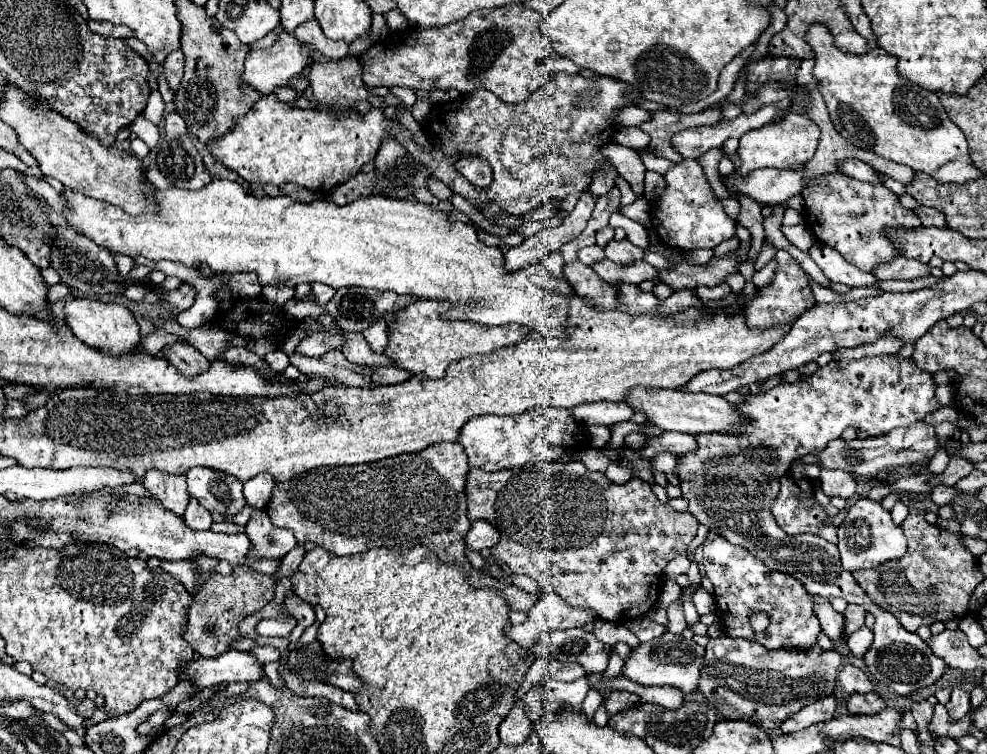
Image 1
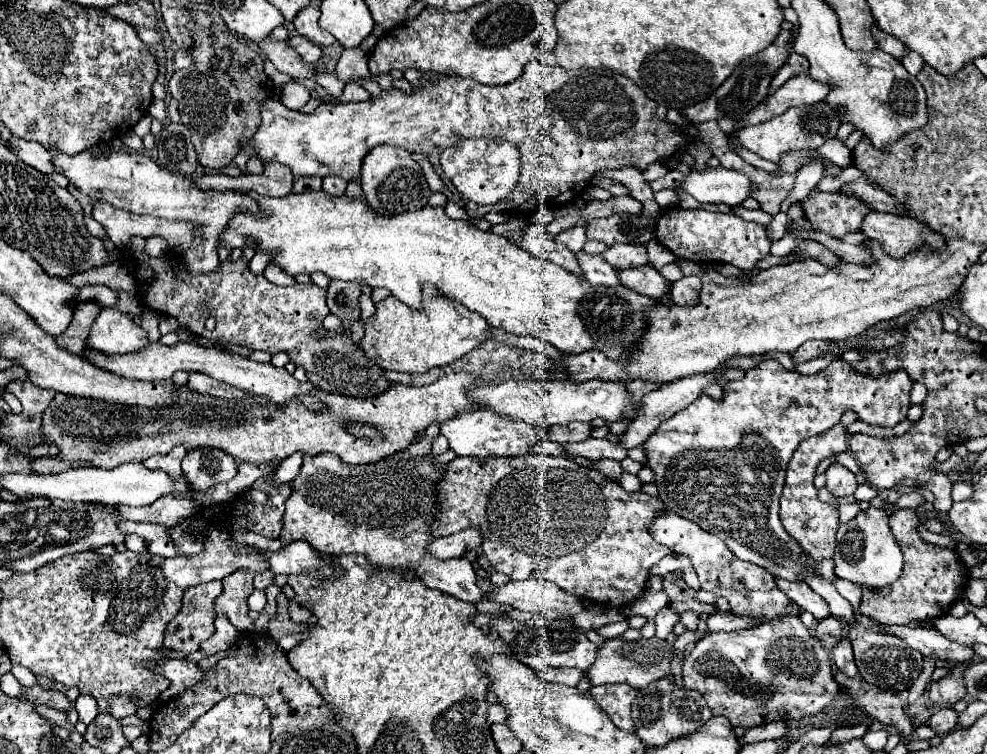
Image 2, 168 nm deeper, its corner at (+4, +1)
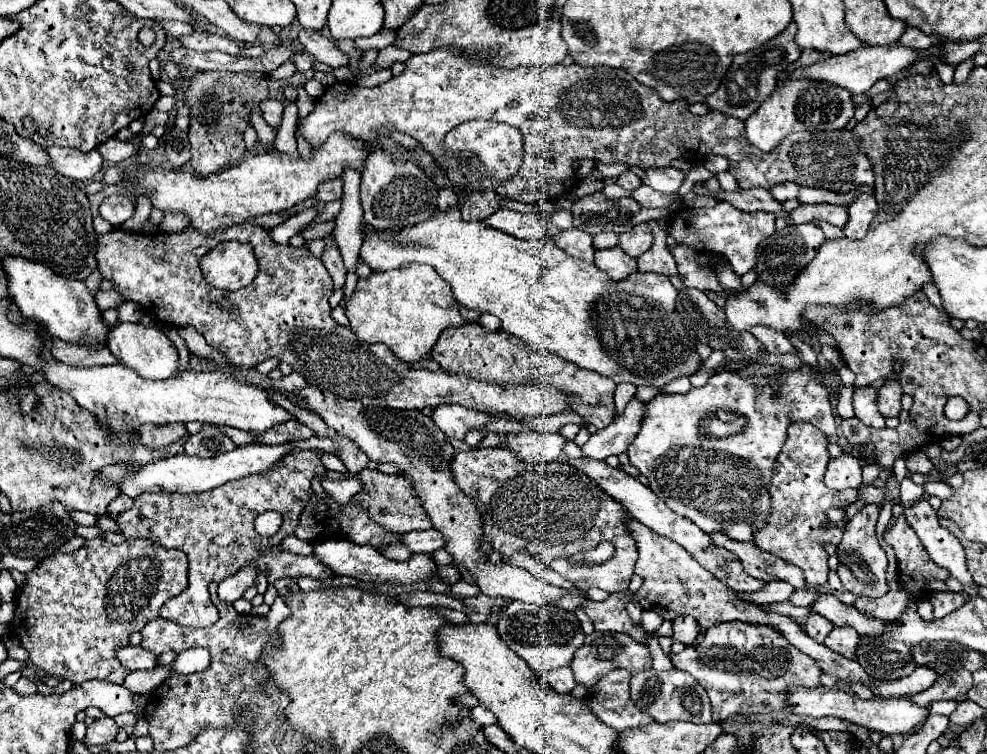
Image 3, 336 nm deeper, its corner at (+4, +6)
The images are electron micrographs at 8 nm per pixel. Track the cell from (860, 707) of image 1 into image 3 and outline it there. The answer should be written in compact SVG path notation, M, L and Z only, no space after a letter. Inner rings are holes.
M722 623L714 625L704 633L702 643L686 647L682 653L668 655L676 669L688 671L708 693L712 701L712 717L714 721L724 721L730 715L756 715L756 713L772 713L782 709L782 687L790 687L790 683L802 683L804 687L814 687L820 683L820 667L808 655L802 655L796 647L790 647L778 631L770 631L770 627L750 627L748 623Z

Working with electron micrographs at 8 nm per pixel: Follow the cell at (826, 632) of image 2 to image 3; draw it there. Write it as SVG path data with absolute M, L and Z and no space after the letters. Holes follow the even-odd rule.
M810 613L808 617L806 617L806 635L810 635L814 641L820 641L820 643L824 643L824 639L826 639L826 635L832 631L832 623L826 619L826 617L822 617L822 615L818 615L818 613Z

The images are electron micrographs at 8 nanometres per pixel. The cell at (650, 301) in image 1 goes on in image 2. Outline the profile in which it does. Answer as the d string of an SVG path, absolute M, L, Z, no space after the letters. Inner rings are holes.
M578 252L576 256L582 264L586 280L592 286L620 286L622 284L618 280L618 272L610 268L610 264L606 264L606 260L602 260L600 256L588 256L584 252Z

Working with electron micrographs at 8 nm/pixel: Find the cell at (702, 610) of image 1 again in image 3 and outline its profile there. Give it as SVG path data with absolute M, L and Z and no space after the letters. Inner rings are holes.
M682 615L678 619L672 621L672 627L674 627L674 635L672 639L674 641L680 641L684 645L690 645L696 641L698 633L700 633L700 627L698 627L698 621L690 615Z

